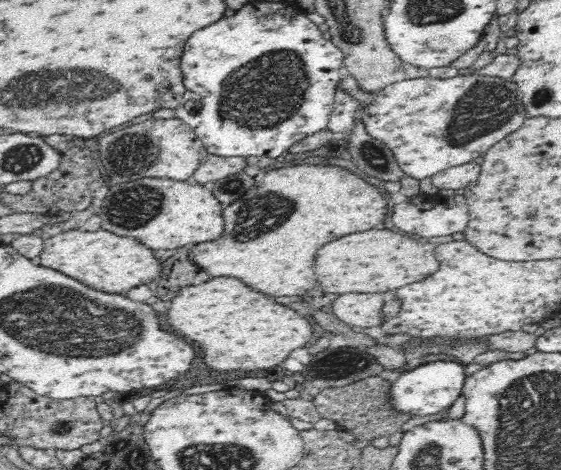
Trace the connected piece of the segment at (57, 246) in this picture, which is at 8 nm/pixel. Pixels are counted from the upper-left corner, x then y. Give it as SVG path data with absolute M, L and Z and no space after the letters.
M78 229L62 232L56 236L45 236L40 266L56 270L86 287L104 293L125 294L132 287L146 285L160 275L160 263L148 247L138 243L137 239L120 237L115 233L98 231L80 231Z

